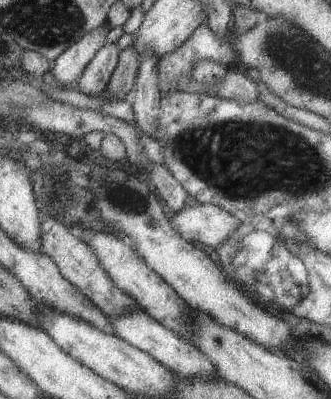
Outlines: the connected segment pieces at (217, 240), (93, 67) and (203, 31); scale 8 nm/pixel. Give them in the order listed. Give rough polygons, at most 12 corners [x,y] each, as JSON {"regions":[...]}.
{"regions":[[[187,202],[171,226],[219,248],[239,220],[219,206]],[[105,44],[97,50],[79,78],[87,96],[105,92],[119,64],[119,48]],[[201,24],[181,46],[159,58],[161,96],[191,78],[193,64],[233,68],[231,40]]]}

